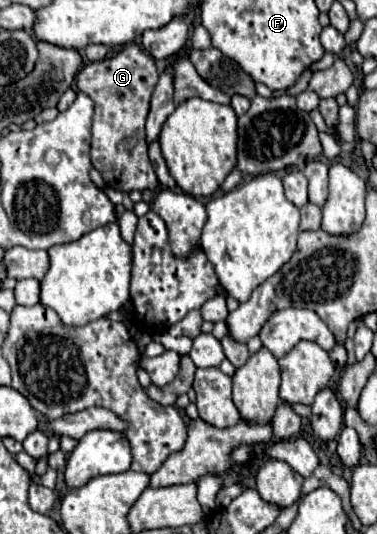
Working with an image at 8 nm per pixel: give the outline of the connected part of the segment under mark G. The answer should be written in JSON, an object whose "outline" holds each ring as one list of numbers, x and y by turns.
{"outline":[[129,45,111,59,87,63,77,73,77,89,87,93,95,103,91,161,105,179,105,185,115,191,155,191,155,171,145,143,145,119,157,79,159,71,153,57,139,45]]}

